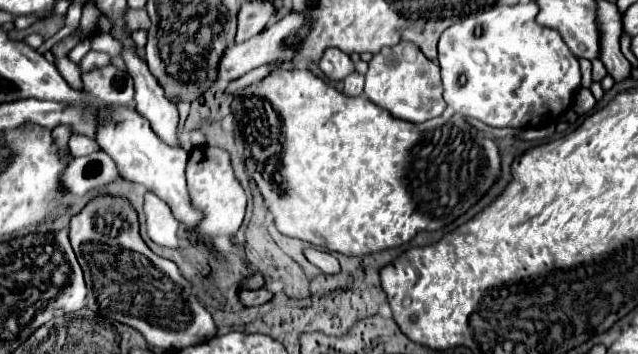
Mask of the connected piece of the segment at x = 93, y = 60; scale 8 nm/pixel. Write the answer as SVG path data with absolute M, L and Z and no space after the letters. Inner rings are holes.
M91 50L91 52L83 58L81 68L83 68L83 72L87 72L87 70L99 68L99 66L107 66L107 64L111 64L111 60L113 60L113 56L109 56L107 52L95 52L95 50Z

